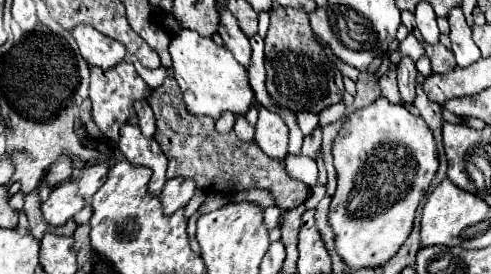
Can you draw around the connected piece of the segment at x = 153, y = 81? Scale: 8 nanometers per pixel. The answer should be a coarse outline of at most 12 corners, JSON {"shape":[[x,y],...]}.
{"shape":[[134,55],[125,61],[134,64],[138,74],[152,88],[159,87],[166,76],[172,76],[172,68],[161,66],[150,70]]}

